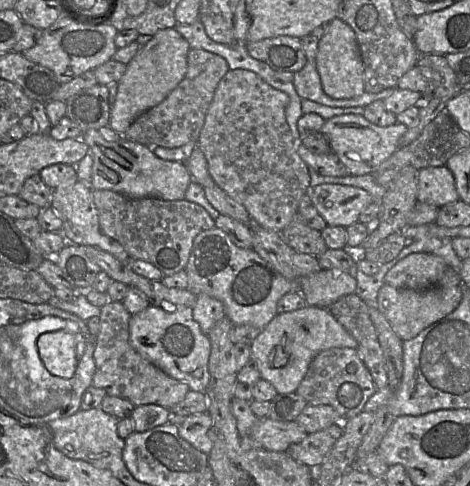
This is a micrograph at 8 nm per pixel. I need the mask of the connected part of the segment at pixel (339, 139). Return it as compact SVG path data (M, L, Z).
M346 114L333 116L325 120L320 132L327 138L330 149L345 165L353 176L373 173L384 161L399 148L399 139L408 127L397 122L394 125L380 127L369 122L363 115Z

